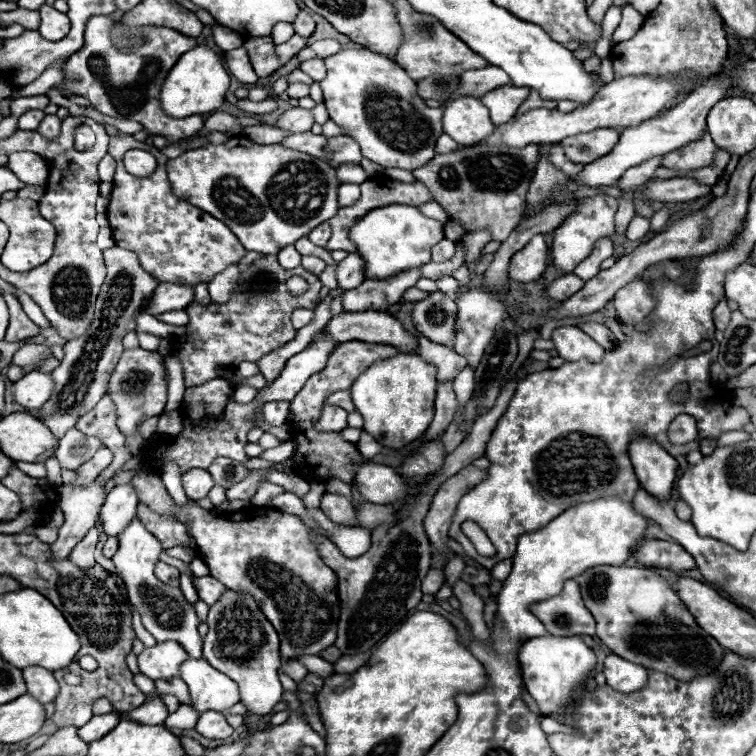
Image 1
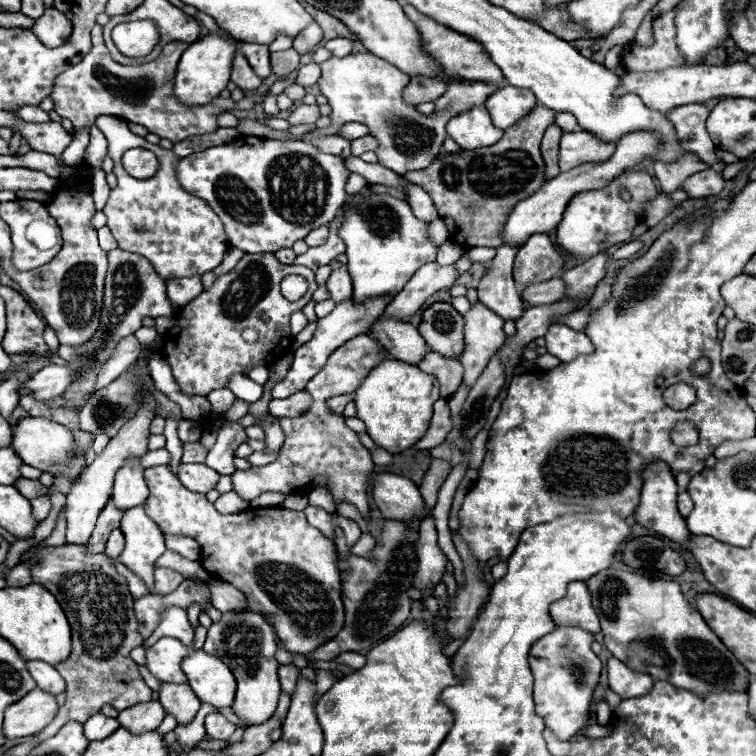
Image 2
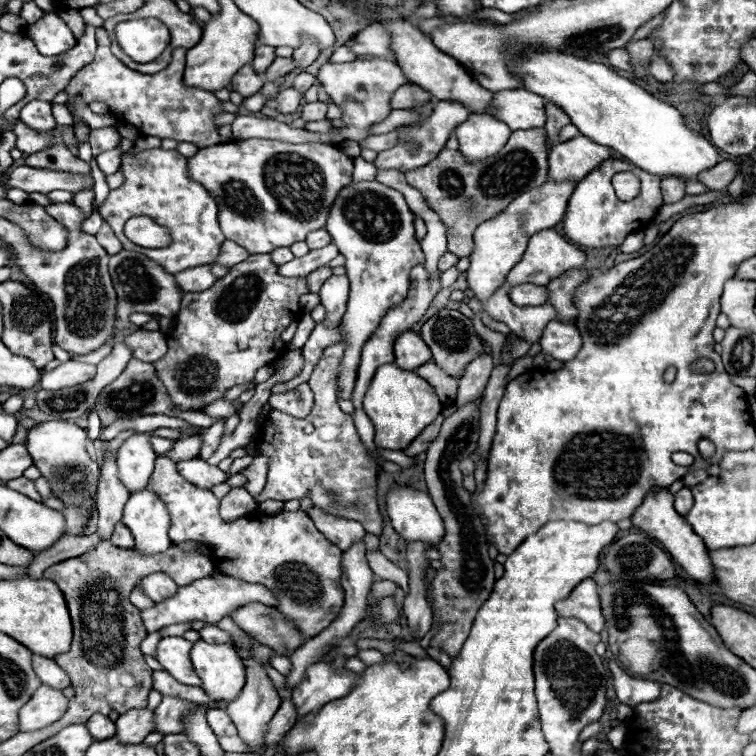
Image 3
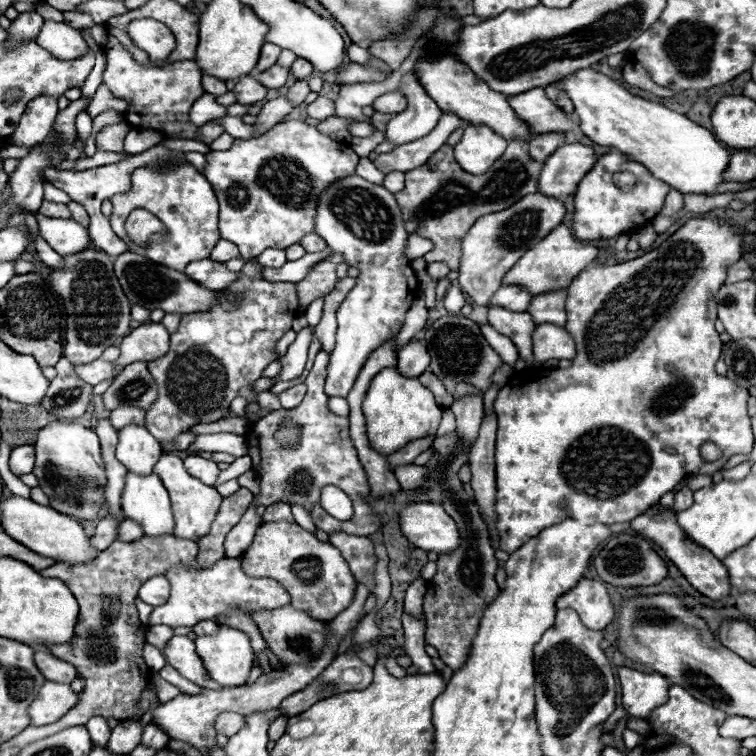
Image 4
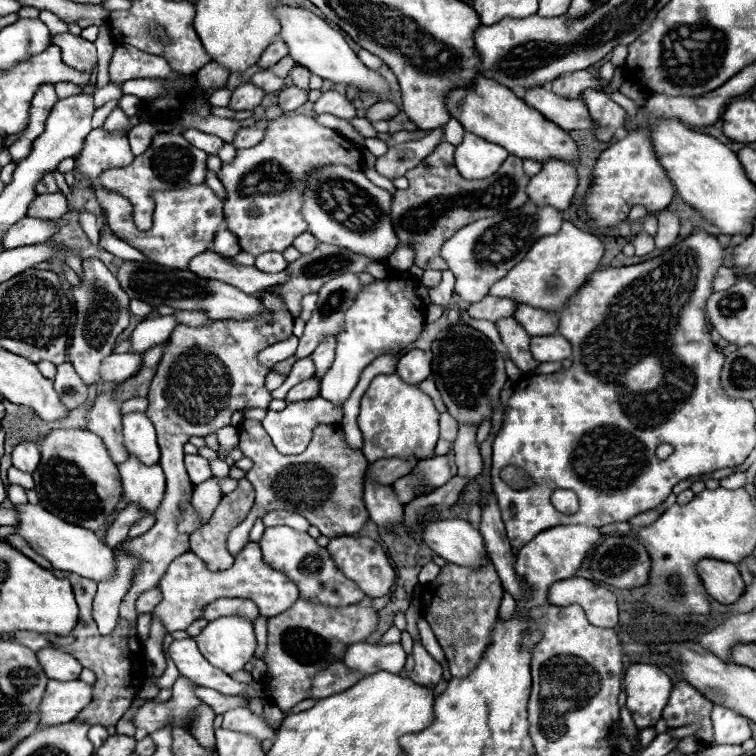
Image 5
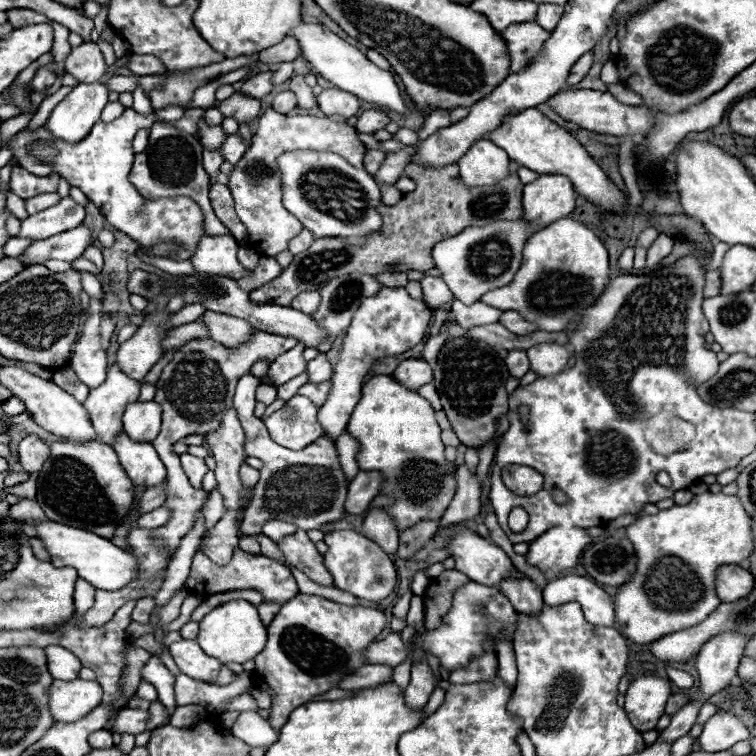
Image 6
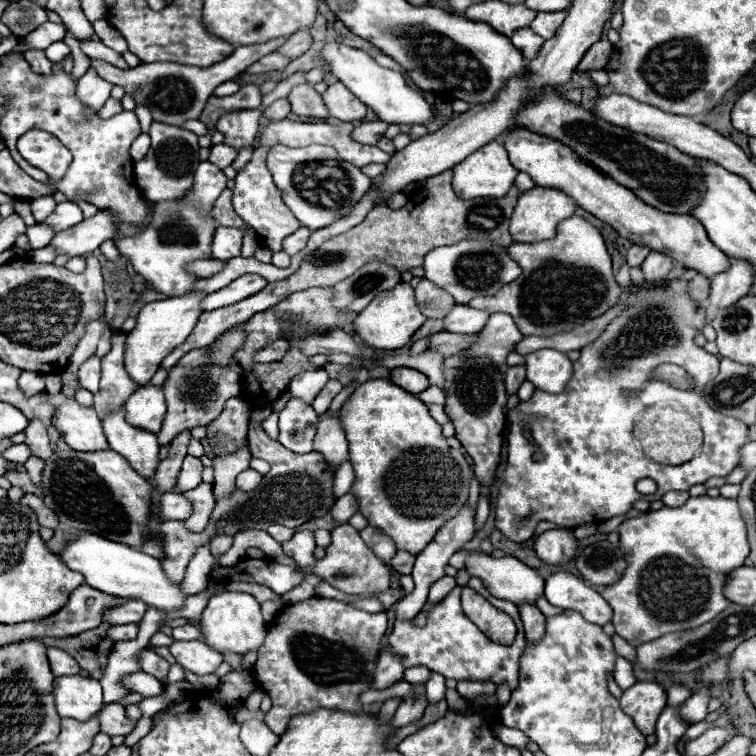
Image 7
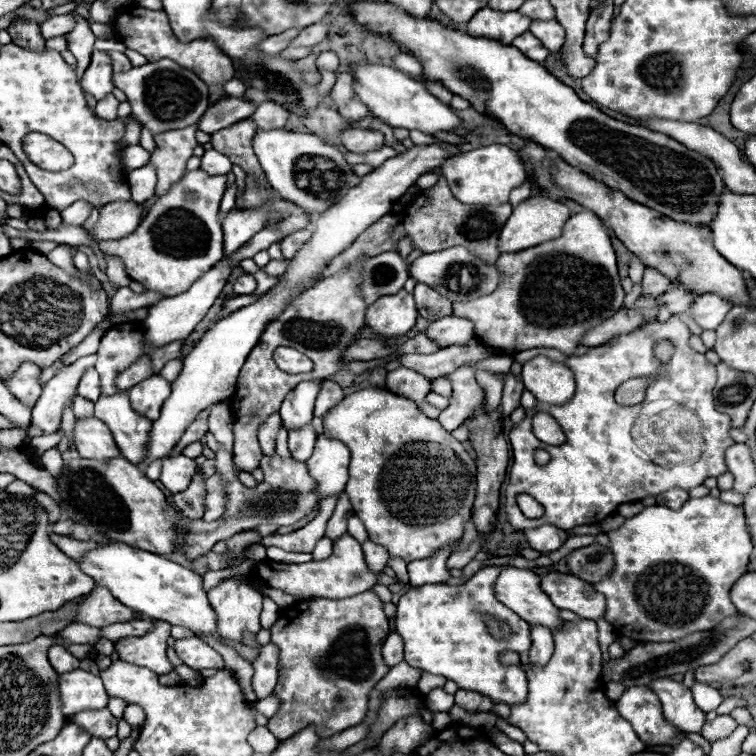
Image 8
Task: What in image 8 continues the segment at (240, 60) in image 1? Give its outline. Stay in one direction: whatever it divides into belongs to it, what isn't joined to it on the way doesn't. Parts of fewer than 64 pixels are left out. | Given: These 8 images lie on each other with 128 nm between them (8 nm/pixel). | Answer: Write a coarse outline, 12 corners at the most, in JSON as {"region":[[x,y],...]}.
{"region":[[244,118],[212,134],[214,150],[264,184],[252,150],[256,124]]}

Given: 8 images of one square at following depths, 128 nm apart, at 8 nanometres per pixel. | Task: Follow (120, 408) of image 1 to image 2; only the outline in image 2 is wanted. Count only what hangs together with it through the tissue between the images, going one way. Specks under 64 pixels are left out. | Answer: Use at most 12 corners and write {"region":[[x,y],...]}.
{"region":[[152,394],[66,494],[66,542],[86,544],[116,470],[148,452]]}

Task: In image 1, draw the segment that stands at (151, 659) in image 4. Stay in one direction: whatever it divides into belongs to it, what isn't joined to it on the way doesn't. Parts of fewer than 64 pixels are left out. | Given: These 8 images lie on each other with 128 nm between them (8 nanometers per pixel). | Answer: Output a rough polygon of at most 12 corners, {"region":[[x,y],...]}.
{"region":[[136,518],[112,562],[156,642],[202,658],[200,620],[154,576],[160,542]]}

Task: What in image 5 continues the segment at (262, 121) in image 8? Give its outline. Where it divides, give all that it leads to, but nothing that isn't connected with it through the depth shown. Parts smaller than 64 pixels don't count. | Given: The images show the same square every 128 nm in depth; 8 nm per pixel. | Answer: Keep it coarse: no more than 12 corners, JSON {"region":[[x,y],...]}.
{"region":[[298,86],[282,90],[278,104],[284,112],[300,108],[308,92]]}

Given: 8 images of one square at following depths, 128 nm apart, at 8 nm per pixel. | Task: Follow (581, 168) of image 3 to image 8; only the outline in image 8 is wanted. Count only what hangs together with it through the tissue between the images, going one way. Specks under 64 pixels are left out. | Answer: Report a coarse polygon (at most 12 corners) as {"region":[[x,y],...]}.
{"region":[[546,194],[514,208],[500,252],[520,252],[562,234],[570,210]]}

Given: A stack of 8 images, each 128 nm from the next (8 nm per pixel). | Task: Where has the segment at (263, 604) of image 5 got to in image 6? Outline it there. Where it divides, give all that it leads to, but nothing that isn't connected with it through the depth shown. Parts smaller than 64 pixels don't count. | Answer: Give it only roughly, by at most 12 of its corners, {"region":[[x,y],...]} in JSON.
{"region":[[234,550],[216,566],[192,558],[182,590],[202,598],[258,590],[264,602],[298,594],[290,568],[264,554]]}

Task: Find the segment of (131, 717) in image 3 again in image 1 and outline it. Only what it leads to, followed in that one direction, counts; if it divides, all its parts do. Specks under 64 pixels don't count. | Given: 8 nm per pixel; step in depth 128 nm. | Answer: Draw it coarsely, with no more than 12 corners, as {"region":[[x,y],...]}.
{"region":[[156,696],[126,714],[128,720],[158,726],[168,708]]}

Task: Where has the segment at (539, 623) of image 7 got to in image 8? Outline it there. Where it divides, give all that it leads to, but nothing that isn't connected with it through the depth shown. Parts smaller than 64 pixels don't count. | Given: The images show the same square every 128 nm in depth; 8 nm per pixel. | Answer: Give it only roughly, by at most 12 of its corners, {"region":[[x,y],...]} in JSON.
{"region":[[530,624],[530,662],[546,664],[554,650],[552,632]]}

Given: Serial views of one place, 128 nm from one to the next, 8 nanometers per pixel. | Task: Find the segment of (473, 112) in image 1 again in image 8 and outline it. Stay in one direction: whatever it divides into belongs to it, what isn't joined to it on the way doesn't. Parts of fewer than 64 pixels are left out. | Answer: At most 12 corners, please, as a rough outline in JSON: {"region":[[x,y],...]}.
{"region":[[504,144],[448,158],[442,174],[464,204],[498,206],[526,180]]}

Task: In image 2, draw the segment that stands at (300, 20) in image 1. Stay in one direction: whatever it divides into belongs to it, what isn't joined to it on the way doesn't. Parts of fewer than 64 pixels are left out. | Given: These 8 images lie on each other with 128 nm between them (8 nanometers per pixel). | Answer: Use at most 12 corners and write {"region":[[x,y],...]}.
{"region":[[316,22],[300,30],[294,48],[308,54],[322,40],[322,30]]}

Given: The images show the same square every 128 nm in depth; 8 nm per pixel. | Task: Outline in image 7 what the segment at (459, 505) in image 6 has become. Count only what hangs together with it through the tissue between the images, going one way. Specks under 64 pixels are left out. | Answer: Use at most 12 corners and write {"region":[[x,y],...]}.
{"region":[[464,504],[416,556],[414,592],[396,604],[396,620],[412,620],[444,566],[474,536]]}

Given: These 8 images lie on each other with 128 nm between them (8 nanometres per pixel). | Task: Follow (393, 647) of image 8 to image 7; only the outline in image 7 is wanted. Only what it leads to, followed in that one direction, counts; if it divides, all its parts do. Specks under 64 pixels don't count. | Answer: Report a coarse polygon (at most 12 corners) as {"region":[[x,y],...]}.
{"region":[[382,650],[372,674],[372,690],[402,680],[404,666]]}

